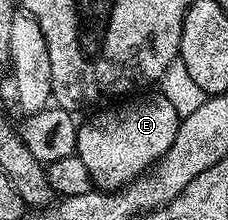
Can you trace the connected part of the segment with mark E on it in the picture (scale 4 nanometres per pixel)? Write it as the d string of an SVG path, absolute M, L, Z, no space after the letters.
M161 92L139 101L126 101L111 109L102 109L95 117L78 126L76 155L88 167L91 182L99 190L117 191L142 176L163 157L176 139L179 115Z

